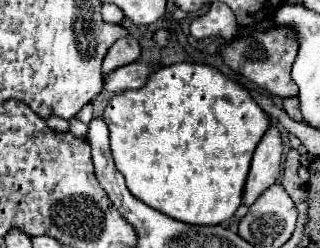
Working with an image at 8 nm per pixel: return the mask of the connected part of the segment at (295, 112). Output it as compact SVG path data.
M286 98L286 100L284 100L284 110L286 110L286 114L288 114L292 120L304 122L304 120L302 120L302 112L300 112L300 104L298 104L298 98Z

